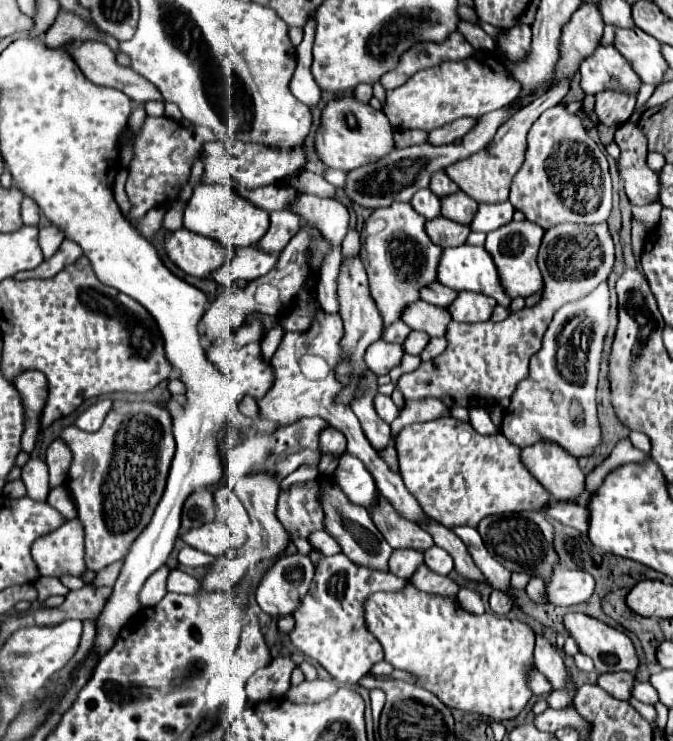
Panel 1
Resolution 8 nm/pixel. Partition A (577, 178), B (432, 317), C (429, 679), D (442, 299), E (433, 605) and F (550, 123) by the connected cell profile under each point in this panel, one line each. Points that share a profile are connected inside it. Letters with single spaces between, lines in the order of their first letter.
A F
B
C E
D

